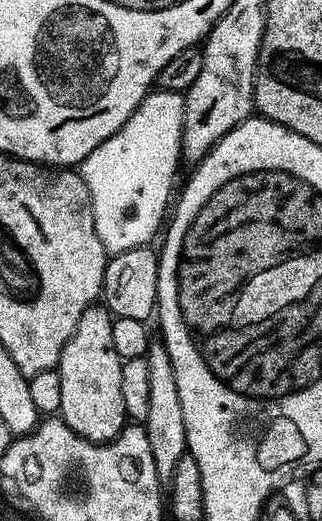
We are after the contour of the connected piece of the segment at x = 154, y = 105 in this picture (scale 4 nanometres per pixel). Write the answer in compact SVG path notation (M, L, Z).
M156 88L145 96L142 104L138 104L121 130L114 132L114 136L86 156L82 177L92 197L94 228L109 255L147 246L153 241L151 238L155 236L160 221L166 218L173 197L176 165L182 162L180 141L183 127L183 93Z

